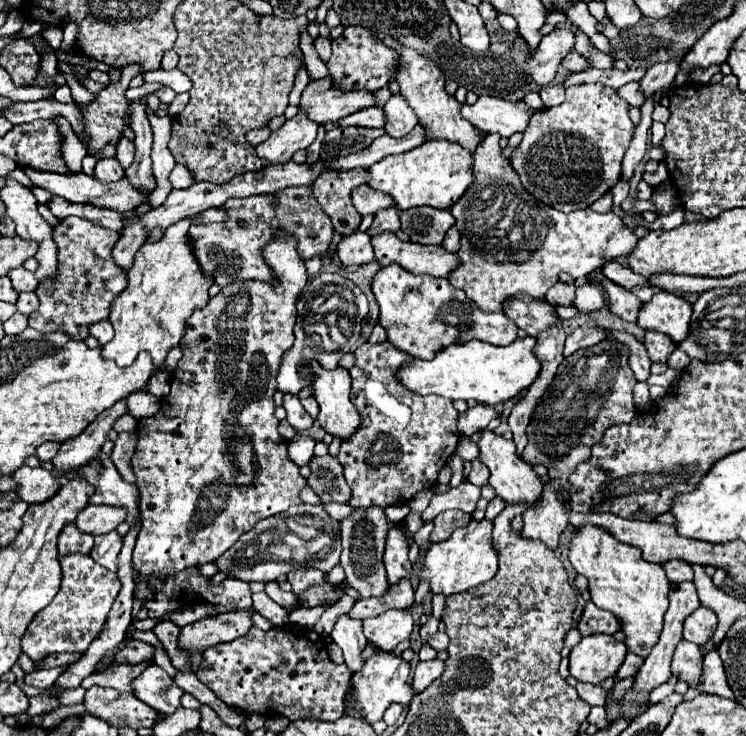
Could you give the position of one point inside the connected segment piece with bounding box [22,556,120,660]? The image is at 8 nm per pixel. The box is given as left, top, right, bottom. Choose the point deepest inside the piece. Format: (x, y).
(79, 611)

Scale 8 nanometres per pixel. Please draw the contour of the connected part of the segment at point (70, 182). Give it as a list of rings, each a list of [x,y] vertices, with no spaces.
[[[26,168],[24,172],[32,180],[32,184],[50,190],[56,196],[62,196],[68,202],[86,202],[86,204],[94,204],[94,206],[100,206],[100,208],[113,209],[122,214],[138,208],[150,196],[150,192],[142,192],[142,190],[134,188],[128,176],[120,178],[118,182],[100,182],[98,178],[92,178],[92,176],[84,174],[84,172],[78,172],[78,174],[54,174],[54,172],[36,172],[36,170],[30,170],[30,168]]]

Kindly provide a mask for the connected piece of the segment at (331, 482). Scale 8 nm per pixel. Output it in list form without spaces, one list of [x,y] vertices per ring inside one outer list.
[[[326,454],[320,458],[310,460],[310,478],[308,486],[320,496],[322,502],[348,502],[350,498],[350,486],[344,480],[342,464]]]

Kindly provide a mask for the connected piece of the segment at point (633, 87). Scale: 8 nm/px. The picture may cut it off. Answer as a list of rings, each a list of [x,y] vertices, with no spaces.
[[[630,82],[630,84],[622,86],[622,88],[620,88],[620,90],[616,90],[616,92],[618,92],[618,96],[620,96],[620,98],[624,98],[628,104],[640,106],[640,104],[644,102],[644,98],[642,98],[642,92],[640,92],[638,88],[640,88],[640,84],[638,84],[638,82]]]

